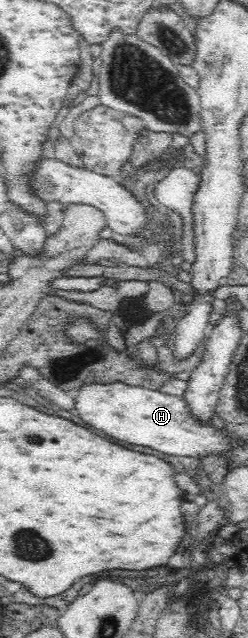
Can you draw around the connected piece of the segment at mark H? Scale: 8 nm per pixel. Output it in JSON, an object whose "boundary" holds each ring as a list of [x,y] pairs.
{"boundary":[[[107,381],[107,384],[91,382],[81,384],[71,393],[73,410],[87,426],[101,430],[103,434],[129,442],[155,448],[165,454],[181,454],[203,458],[223,450],[223,438],[210,428],[190,417],[183,399],[162,391],[147,390],[141,386],[129,386],[122,381]]]}

